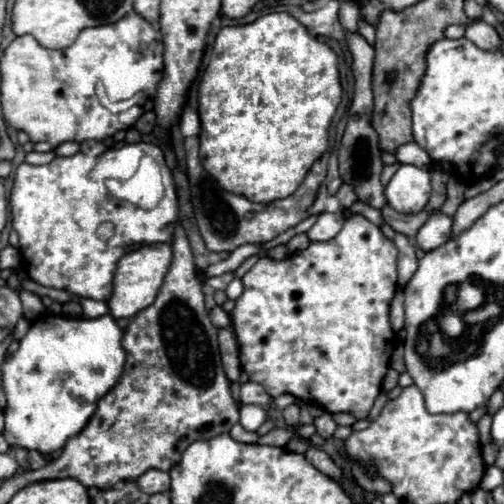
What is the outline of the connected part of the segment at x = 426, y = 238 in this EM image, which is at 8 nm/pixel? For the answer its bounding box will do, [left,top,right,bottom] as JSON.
[415,212,453,252]

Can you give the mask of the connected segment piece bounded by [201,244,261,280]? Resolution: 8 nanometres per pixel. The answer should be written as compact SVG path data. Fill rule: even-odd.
M253 244L239 246L239 248L233 250L225 260L219 260L219 262L207 266L201 274L203 274L203 278L207 280L207 278L213 278L213 276L219 276L219 274L225 274L225 272L235 272L237 266L239 266L245 258L249 258L249 256L253 256L253 254L261 254L259 246L253 246Z

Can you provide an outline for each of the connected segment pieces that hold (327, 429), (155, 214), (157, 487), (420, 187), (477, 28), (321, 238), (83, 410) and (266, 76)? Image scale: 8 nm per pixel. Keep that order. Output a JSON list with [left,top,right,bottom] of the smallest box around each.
[[313,412,337,438],[9,142,179,302],[137,470,169,494],[385,164,431,214],[465,20,499,50],[307,212,345,242],[1,314,127,454],[199,12,341,202]]

